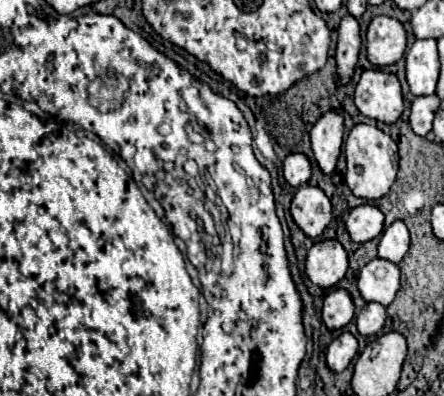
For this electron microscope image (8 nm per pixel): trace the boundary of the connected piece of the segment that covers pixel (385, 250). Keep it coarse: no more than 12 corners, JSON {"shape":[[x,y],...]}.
{"shape":[[404,221],[384,229],[378,257],[398,263],[410,245]]}

